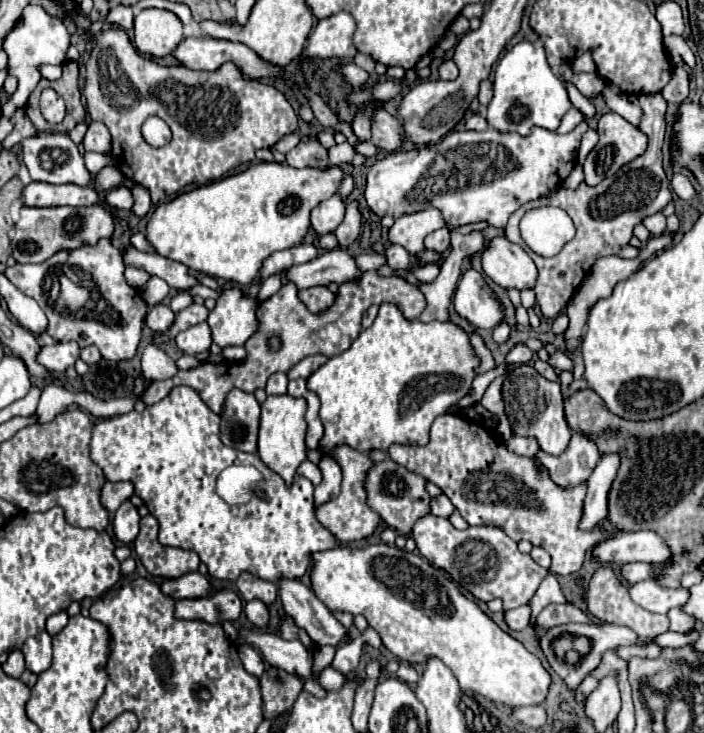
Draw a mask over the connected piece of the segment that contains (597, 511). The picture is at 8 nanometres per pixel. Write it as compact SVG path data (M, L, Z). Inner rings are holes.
M604 454L598 460L598 466L594 468L592 476L588 478L588 494L582 518L584 530L596 526L598 522L602 522L602 518L608 516L608 494L618 474L618 468L620 468L620 454Z

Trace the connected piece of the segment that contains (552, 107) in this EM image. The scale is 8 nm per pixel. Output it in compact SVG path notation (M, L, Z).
M518 42L502 56L494 74L494 96L486 112L490 126L498 130L514 130L518 134L528 134L532 126L556 130L570 108L572 102L568 90L546 62L546 50L540 42Z

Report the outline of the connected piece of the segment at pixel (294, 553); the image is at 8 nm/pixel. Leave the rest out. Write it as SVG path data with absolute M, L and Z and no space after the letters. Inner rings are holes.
M176 386L170 396L162 402L148 406L142 412L126 412L120 416L100 420L92 430L90 440L90 458L102 466L104 476L110 482L130 480L136 486L136 494L146 502L150 514L160 522L158 540L164 546L176 546L184 550L192 550L200 556L200 560L208 566L212 578L220 580L236 580L242 572L250 572L256 578L278 584L282 578L298 580L302 578L310 564L312 554L322 550L336 548L336 540L314 516L314 486L310 480L296 476L292 486L284 484L284 480L264 466L258 454L246 454L234 450L220 440L220 416L214 414L194 390L188 386ZM254 462L254 466L262 466L266 470L264 484L258 488L250 504L244 506L228 506L216 494L216 478L230 464L246 464Z

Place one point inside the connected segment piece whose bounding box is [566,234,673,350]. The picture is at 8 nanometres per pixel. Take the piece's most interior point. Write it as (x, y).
(607, 272)

